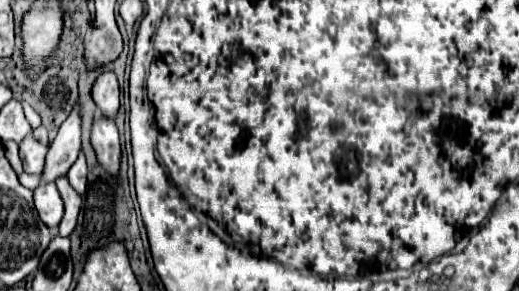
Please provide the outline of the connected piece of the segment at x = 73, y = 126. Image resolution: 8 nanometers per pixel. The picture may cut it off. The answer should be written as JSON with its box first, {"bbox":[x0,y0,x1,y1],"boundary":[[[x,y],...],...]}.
{"bbox":[44,102,82,182],"boundary":[[[76,102],[66,122],[60,126],[58,136],[50,144],[46,156],[46,172],[44,180],[54,182],[58,176],[66,174],[68,168],[80,154],[80,134],[82,134],[82,118],[80,118],[80,104]]]}

